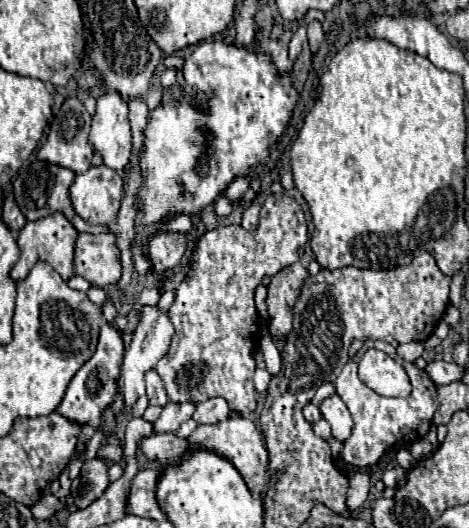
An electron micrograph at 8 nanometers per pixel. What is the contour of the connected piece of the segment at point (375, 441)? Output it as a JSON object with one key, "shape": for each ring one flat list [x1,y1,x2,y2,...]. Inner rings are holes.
{"shape":[[364,341,358,355,350,363,346,363,346,367,342,369,342,373,338,375,338,379,334,383,336,393,346,403,346,407,352,415,352,421,354,421,352,435,344,441,344,449,340,455,346,463,350,463,358,469,366,469,366,467,374,465,384,455,384,451,392,445,410,445,410,443,422,439,428,433,428,429,432,425,432,417,438,409,438,397,436,397,434,381,426,375,426,371,418,369,414,363,400,359,398,355,396,355,396,363,406,369,410,383,412,383,412,393,406,399,388,399,388,397,374,393,370,387,366,387,358,377,358,361,360,361,360,355,364,355,366,349,370,349,370,347,380,349,386,355,396,355,396,349,390,343]]}

